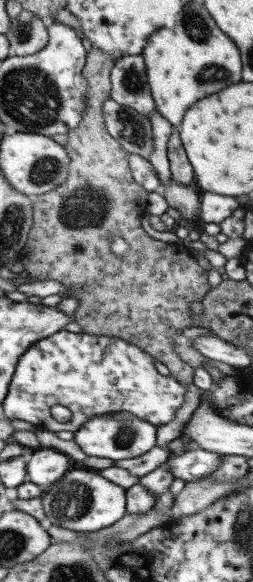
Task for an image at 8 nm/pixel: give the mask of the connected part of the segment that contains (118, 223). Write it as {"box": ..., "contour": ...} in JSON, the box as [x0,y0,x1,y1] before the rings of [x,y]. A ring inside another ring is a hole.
{"box":[17,46,210,390],"contour":[[[87,46],[85,65],[81,70],[81,76],[88,84],[86,109],[75,129],[66,133],[67,143],[62,146],[70,158],[68,177],[57,188],[30,197],[32,225],[17,260],[24,265],[25,272],[33,281],[58,281],[65,287],[64,294],[61,294],[63,297],[78,300],[72,321],[80,326],[83,333],[133,343],[165,365],[171,377],[186,390],[193,382],[194,369],[173,351],[173,336],[180,334],[182,328],[192,326],[192,313],[187,306],[191,306],[191,302],[200,302],[210,287],[207,285],[206,271],[197,265],[191,253],[183,249],[180,243],[169,244],[151,239],[141,227],[139,215],[146,210],[148,192],[132,179],[128,152],[107,134],[103,124],[101,105],[110,95],[113,64],[114,60],[105,53]],[[65,218],[77,218],[81,226],[69,226],[63,222]]]}

